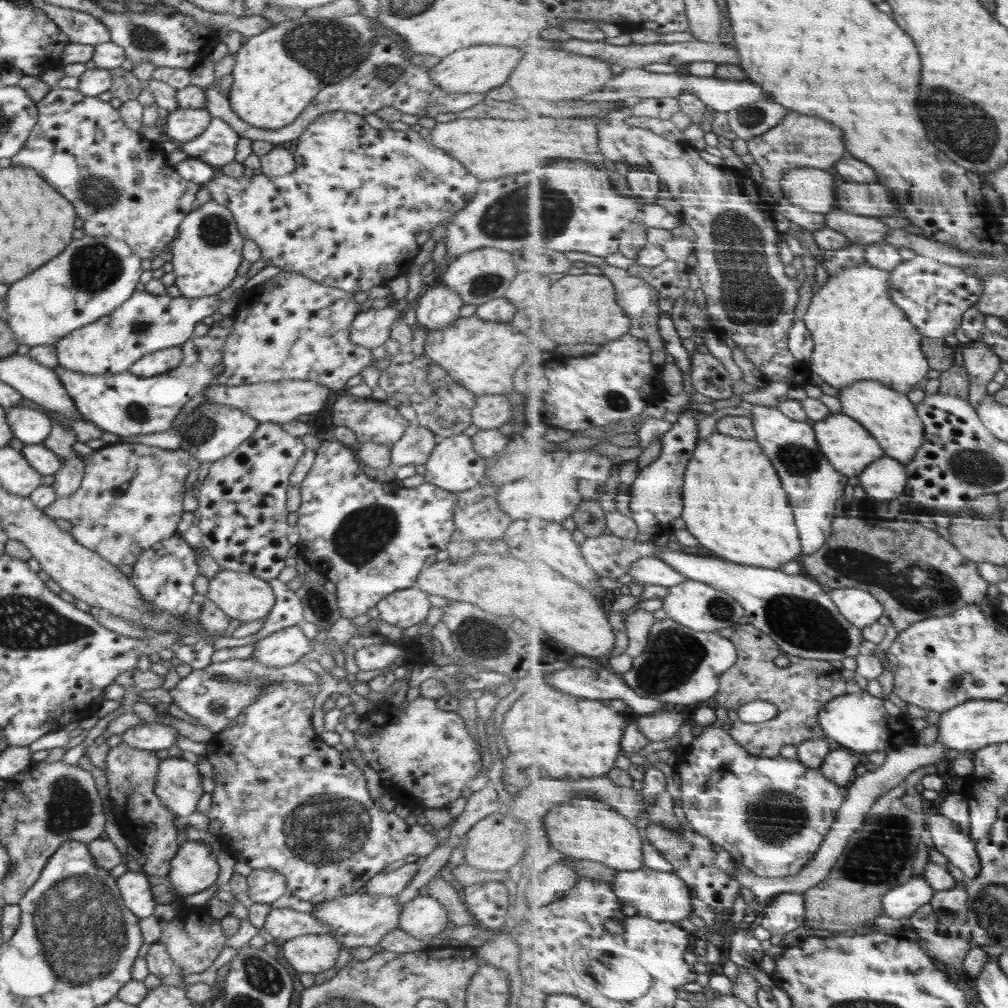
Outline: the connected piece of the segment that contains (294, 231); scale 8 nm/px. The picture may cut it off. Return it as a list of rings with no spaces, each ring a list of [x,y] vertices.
[[[332,111],[331,113],[321,114],[303,130],[297,139],[298,144],[296,144],[296,151],[293,153],[296,166],[290,174],[272,178],[260,174],[249,178],[243,174],[240,177],[231,177],[220,172],[204,185],[208,188],[213,202],[231,211],[240,235],[245,240],[252,240],[260,248],[261,259],[266,262],[266,265],[275,266],[282,271],[302,274],[313,282],[350,293],[370,291],[375,286],[382,286],[401,275],[405,276],[409,273],[409,269],[414,264],[414,259],[421,250],[421,246],[416,241],[416,234],[431,232],[440,223],[447,226],[461,208],[464,208],[474,197],[476,187],[479,185],[479,180],[460,161],[448,155],[440,147],[434,146],[430,141],[430,136],[422,137],[418,131],[410,128],[405,131],[389,128],[378,130],[371,127],[364,116],[353,112]]]

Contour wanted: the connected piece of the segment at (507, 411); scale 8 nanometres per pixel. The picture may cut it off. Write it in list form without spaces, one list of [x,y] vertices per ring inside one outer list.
[[[500,394],[475,395],[472,422],[479,429],[501,430],[511,420],[510,397]]]

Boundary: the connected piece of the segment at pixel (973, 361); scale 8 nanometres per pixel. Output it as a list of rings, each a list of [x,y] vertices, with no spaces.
[[[985,342],[970,343],[963,352],[969,376],[972,378],[972,405],[980,407],[984,397],[991,394],[990,384],[1002,370],[1002,358]]]

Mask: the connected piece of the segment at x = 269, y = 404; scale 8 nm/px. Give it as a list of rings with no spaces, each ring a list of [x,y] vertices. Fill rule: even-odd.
[[[308,379],[276,382],[260,382],[252,385],[228,386],[216,385],[208,388],[204,394],[205,402],[214,401],[223,405],[230,405],[248,413],[257,419],[259,423],[277,422],[286,423],[297,419],[300,414],[312,414],[324,408],[332,389]]]

